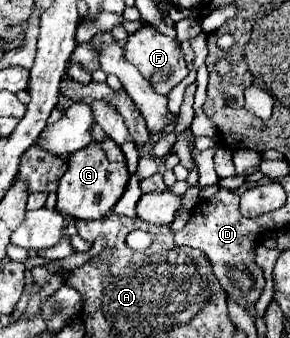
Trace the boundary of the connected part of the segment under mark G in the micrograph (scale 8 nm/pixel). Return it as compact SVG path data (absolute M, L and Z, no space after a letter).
M102 139L102 143L92 141L82 151L76 151L68 157L68 169L62 175L58 183L58 203L56 211L62 215L72 215L76 219L102 219L122 197L126 185L128 185L128 169L122 149L110 139Z

